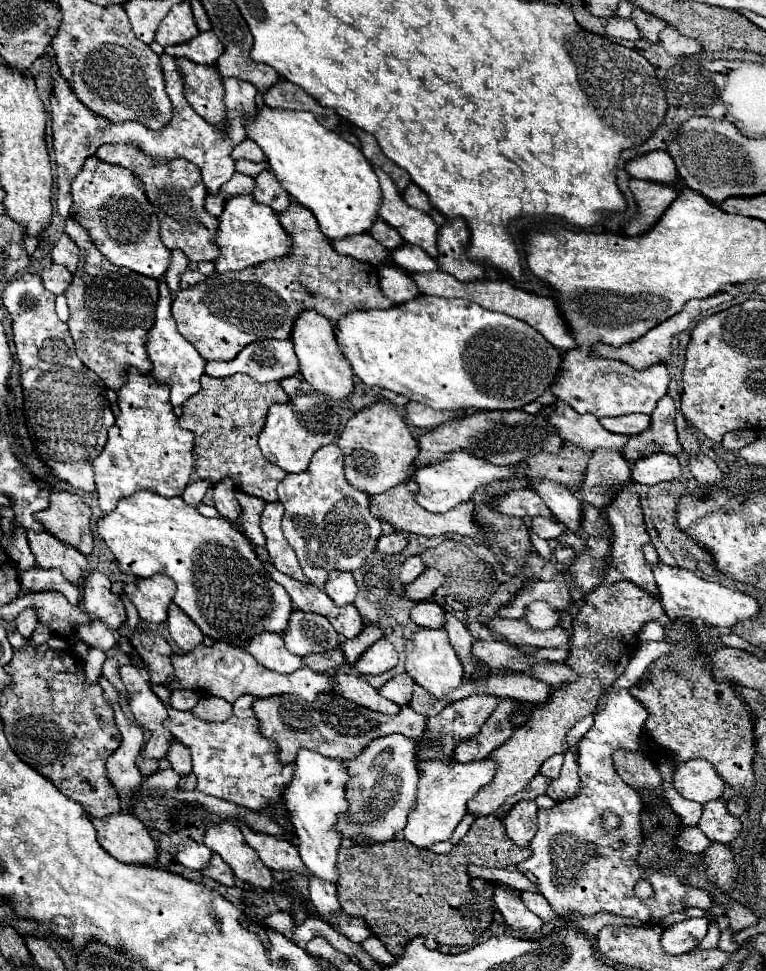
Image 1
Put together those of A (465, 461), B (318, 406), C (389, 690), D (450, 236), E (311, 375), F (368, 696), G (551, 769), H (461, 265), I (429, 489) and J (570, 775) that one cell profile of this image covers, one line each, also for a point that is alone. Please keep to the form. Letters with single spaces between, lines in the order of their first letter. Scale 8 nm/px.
A I
B
C
D H
E
F
G
J

